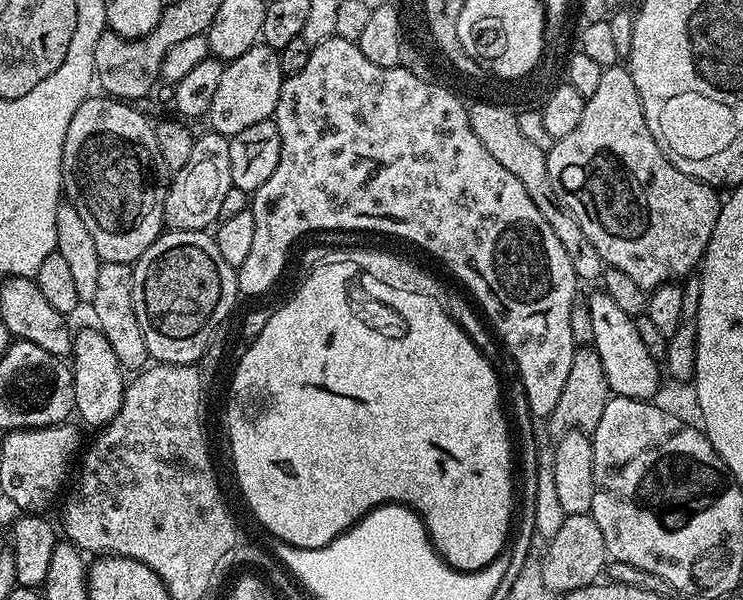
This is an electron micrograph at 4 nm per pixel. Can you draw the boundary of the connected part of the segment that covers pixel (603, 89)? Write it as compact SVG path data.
M613 66L604 69L602 79L598 81L598 90L594 90L594 94L585 99L582 119L578 122L578 126L574 126L574 130L570 134L566 134L566 138L555 141L551 146L553 148L547 149L548 173L550 174L550 182L554 186L554 194L558 194L565 209L571 212L574 218L578 218L578 226L582 226L586 238L590 238L590 242L594 242L594 250L598 250L598 254L607 267L617 268L623 270L625 274L630 274L630 278L634 278L634 282L638 282L638 286L642 286L645 290L655 290L662 284L679 281L697 271L698 265L704 259L704 252L708 248L710 234L718 222L722 203L721 197L716 197L719 195L717 189L713 188L712 185L703 184L701 180L696 180L693 176L682 174L682 170L674 167L666 158L666 154L662 154L658 142L654 142L654 138L646 126L642 98L638 98L638 86L634 86L634 78L627 67Z

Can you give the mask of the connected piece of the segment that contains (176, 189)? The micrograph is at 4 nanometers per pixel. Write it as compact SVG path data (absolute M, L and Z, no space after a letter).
M211 130L199 133L182 170L171 177L164 194L164 223L178 232L202 232L221 219L222 201L232 188L230 178L230 139Z

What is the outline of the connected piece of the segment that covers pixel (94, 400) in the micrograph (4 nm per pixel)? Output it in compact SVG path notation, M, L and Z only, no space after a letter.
M89 326L75 333L72 341L72 352L70 355L70 367L72 369L72 385L74 386L74 412L81 416L88 424L93 424L93 429L99 430L112 421L122 406L122 398L126 387L126 372L120 367L118 358L114 358L114 350L110 350L110 342L101 334L100 329Z

